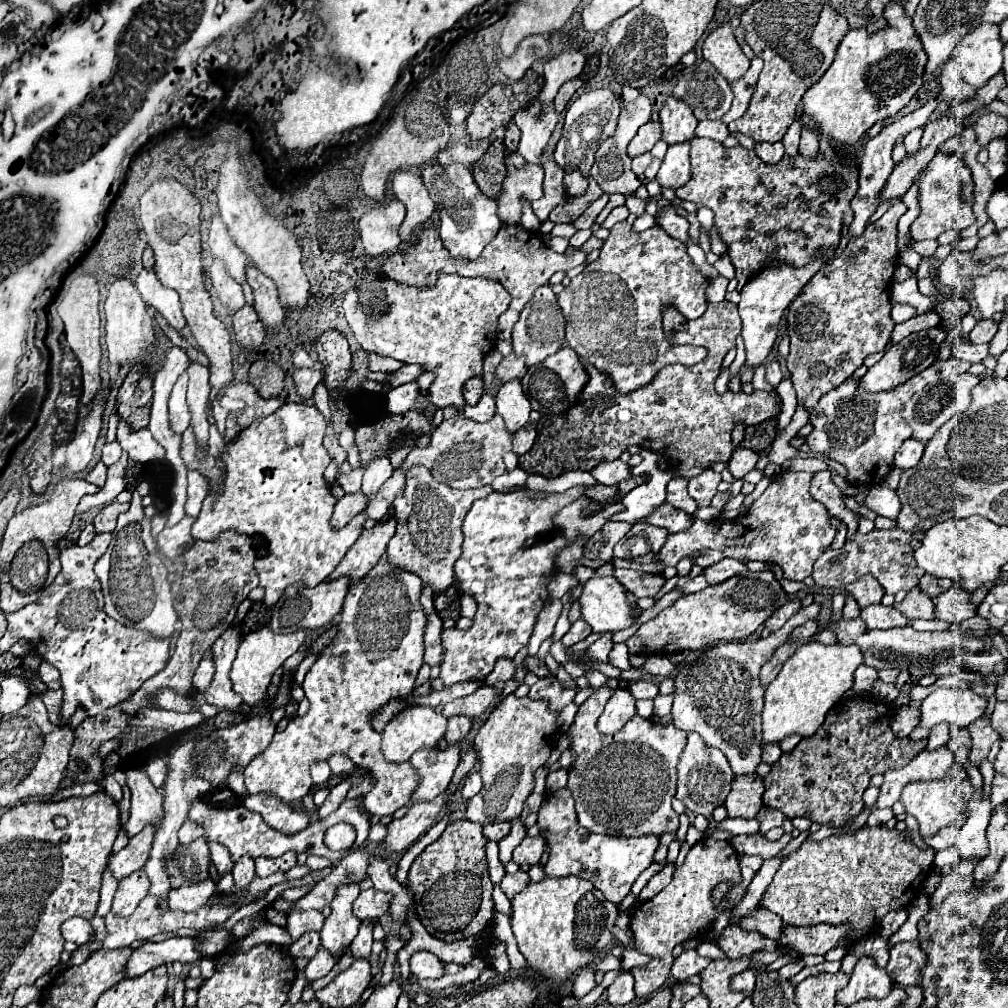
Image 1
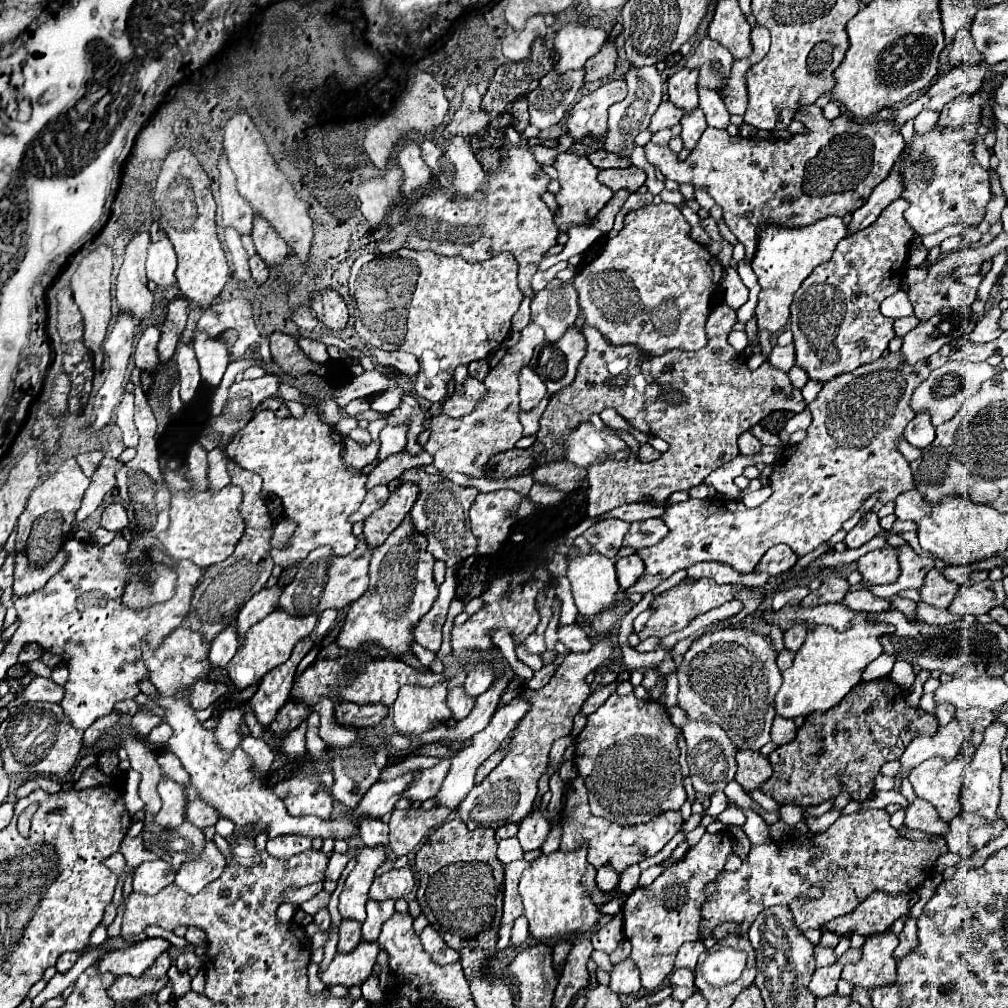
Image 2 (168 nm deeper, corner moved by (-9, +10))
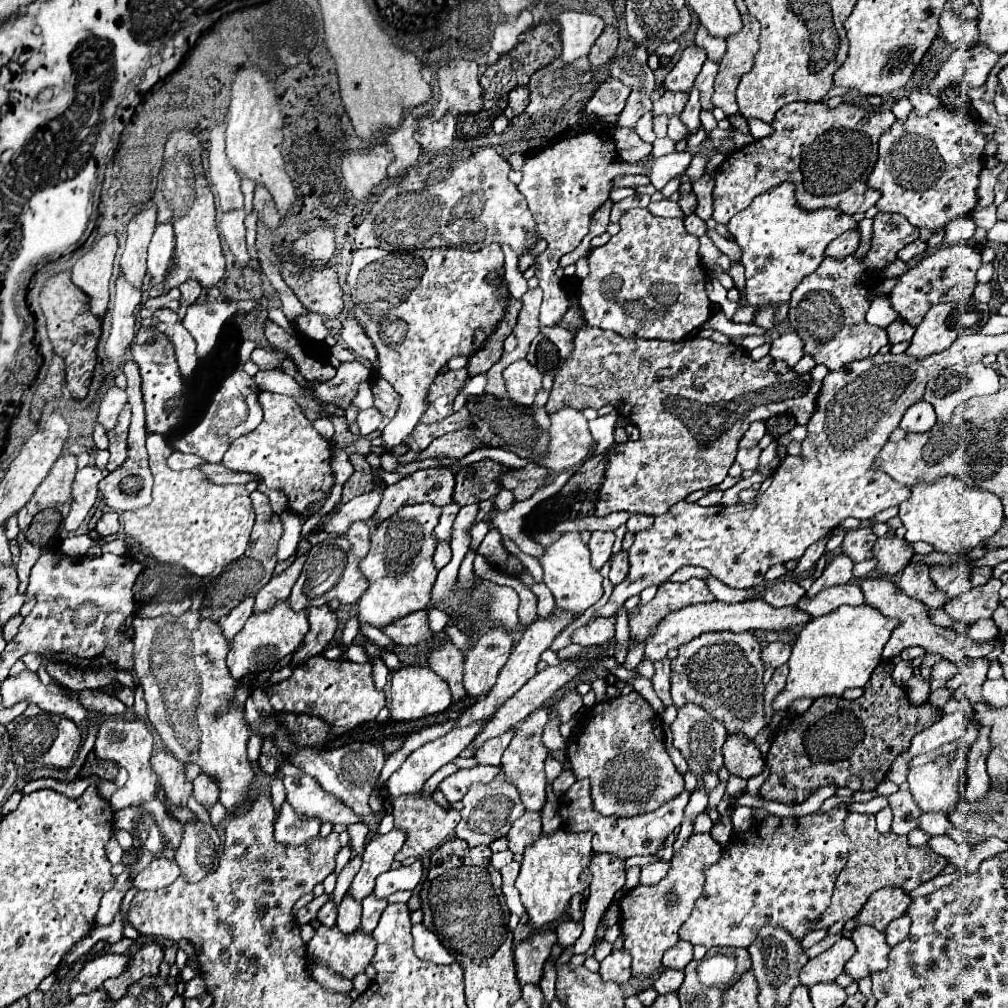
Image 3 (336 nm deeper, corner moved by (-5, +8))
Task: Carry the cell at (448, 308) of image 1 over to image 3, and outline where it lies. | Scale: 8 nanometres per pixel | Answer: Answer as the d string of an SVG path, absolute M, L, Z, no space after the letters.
M489 245L481 251L457 247L417 249L417 255L421 259L409 259L409 251L405 251L405 295L409 299L397 307L397 319L405 323L405 339L397 347L389 347L373 319L369 319L369 331L365 331L379 355L379 375L401 395L397 415L381 431L385 449L401 445L411 435L427 409L427 393L433 379L451 357L471 357L481 349L475 345L475 331L485 331L485 339L493 335L511 299L505 277L497 277L495 285L487 281L489 273L503 269L503 249L499 245Z

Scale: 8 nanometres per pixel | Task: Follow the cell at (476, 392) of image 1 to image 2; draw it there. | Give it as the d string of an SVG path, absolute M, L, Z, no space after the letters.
M477 359L477 361L469 363L469 375L471 375L471 377L477 377L479 381L483 381L483 379L487 377L487 373L489 373L489 363L487 363L487 359Z

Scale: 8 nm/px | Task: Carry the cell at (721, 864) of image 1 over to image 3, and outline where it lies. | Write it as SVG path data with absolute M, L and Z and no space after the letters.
M693 833L681 851L673 857L671 871L655 885L639 885L631 889L621 901L621 933L625 937L625 951L631 955L633 977L651 977L661 969L661 955L679 941L679 927L689 917L701 887L705 883L705 867L721 859L721 845L709 833Z

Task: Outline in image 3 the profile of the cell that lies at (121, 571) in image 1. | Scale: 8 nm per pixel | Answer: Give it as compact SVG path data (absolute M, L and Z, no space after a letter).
M125 361L123 363L123 373L127 377L127 395L129 395L129 407L131 407L131 427L129 427L129 457L121 467L117 467L113 473L109 473L101 483L99 491L103 493L107 505L117 511L133 511L137 507L145 507L145 503L151 503L151 489L153 489L153 475L149 471L147 463L147 451L145 451L145 439L147 439L147 427L145 427L145 409L143 409L143 397L141 397L141 377L139 377L139 367L135 361Z

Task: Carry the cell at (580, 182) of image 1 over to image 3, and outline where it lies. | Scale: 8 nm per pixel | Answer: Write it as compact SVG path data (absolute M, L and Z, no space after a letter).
M583 133L571 139L563 139L527 159L525 167L521 169L523 181L517 187L529 203L529 209L537 223L539 237L549 243L549 247L535 259L535 265L537 265L535 277L539 279L539 287L543 289L543 303L541 303L541 315L539 315L541 327L555 327L557 321L569 309L569 295L563 291L559 279L555 277L555 269L559 267L557 265L559 257L573 251L581 243L581 239L589 233L589 223L593 219L593 213L609 199L613 177L643 173L651 179L655 189L663 189L675 175L681 175L689 167L691 159L693 155L689 155L687 151L681 151L681 153L673 151L669 155L659 157L655 165L651 167L651 171L645 171L643 161L635 165L621 161L617 155L615 143L605 141L593 133Z

